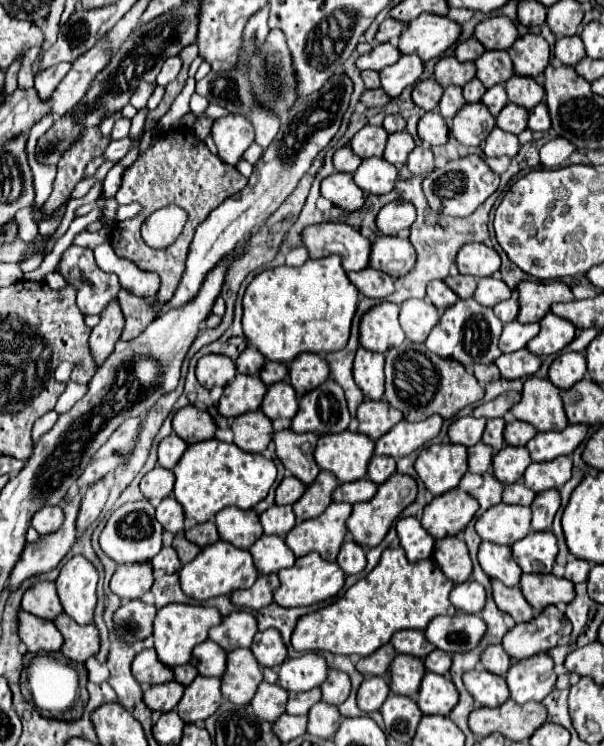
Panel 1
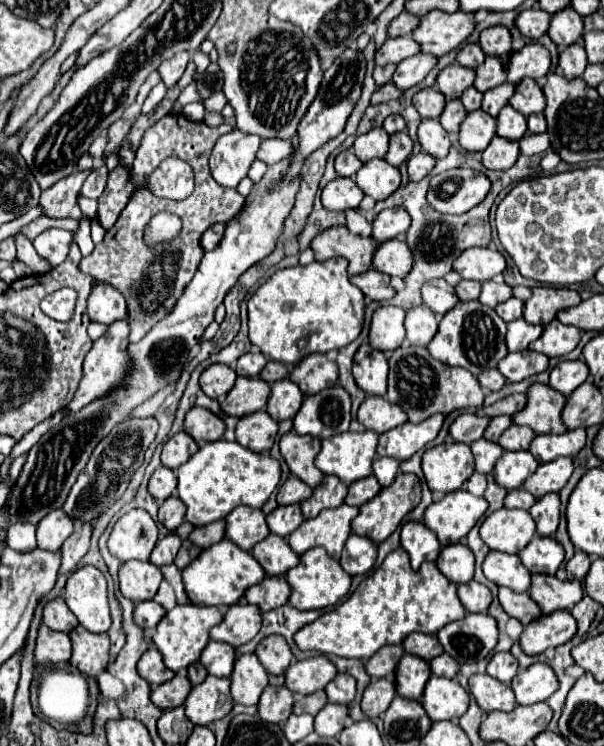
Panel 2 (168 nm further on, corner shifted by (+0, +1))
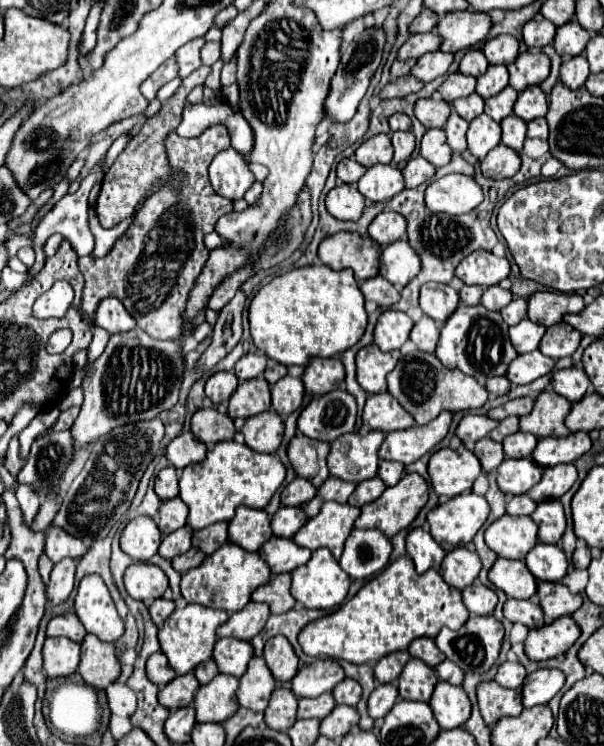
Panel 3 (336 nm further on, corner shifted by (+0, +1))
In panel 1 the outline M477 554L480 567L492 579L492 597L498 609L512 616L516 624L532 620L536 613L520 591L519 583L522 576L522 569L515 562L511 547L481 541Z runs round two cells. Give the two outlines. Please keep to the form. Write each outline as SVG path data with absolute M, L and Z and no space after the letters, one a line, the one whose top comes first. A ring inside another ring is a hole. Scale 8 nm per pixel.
M481 541L478 563L491 579L500 580L505 586L519 586L522 569L515 562L511 547Z
M492 579L492 597L498 609L512 616L516 624L528 622L536 613L522 595L519 586L508 587L500 580Z

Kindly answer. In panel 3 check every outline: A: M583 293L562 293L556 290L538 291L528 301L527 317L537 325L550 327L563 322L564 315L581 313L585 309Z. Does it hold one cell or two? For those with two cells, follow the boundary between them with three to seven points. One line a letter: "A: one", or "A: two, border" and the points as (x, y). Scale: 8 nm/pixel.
A: one

